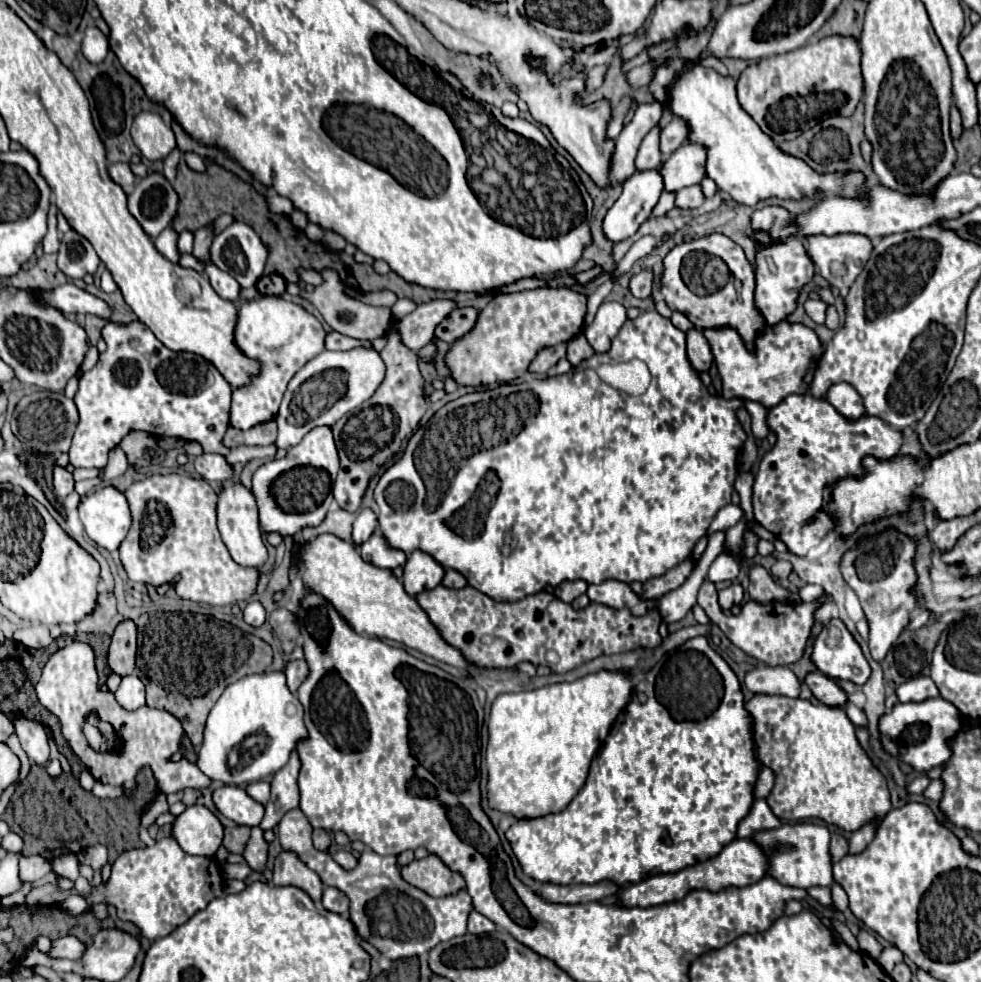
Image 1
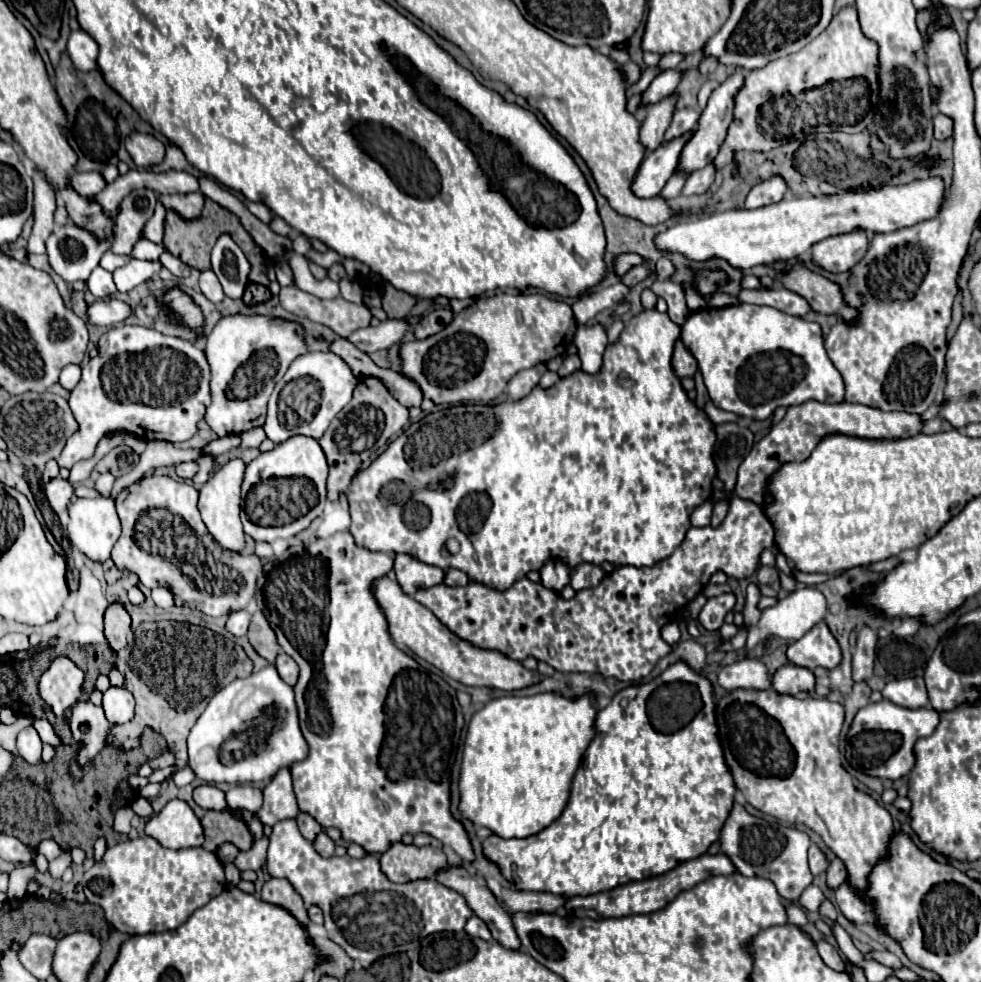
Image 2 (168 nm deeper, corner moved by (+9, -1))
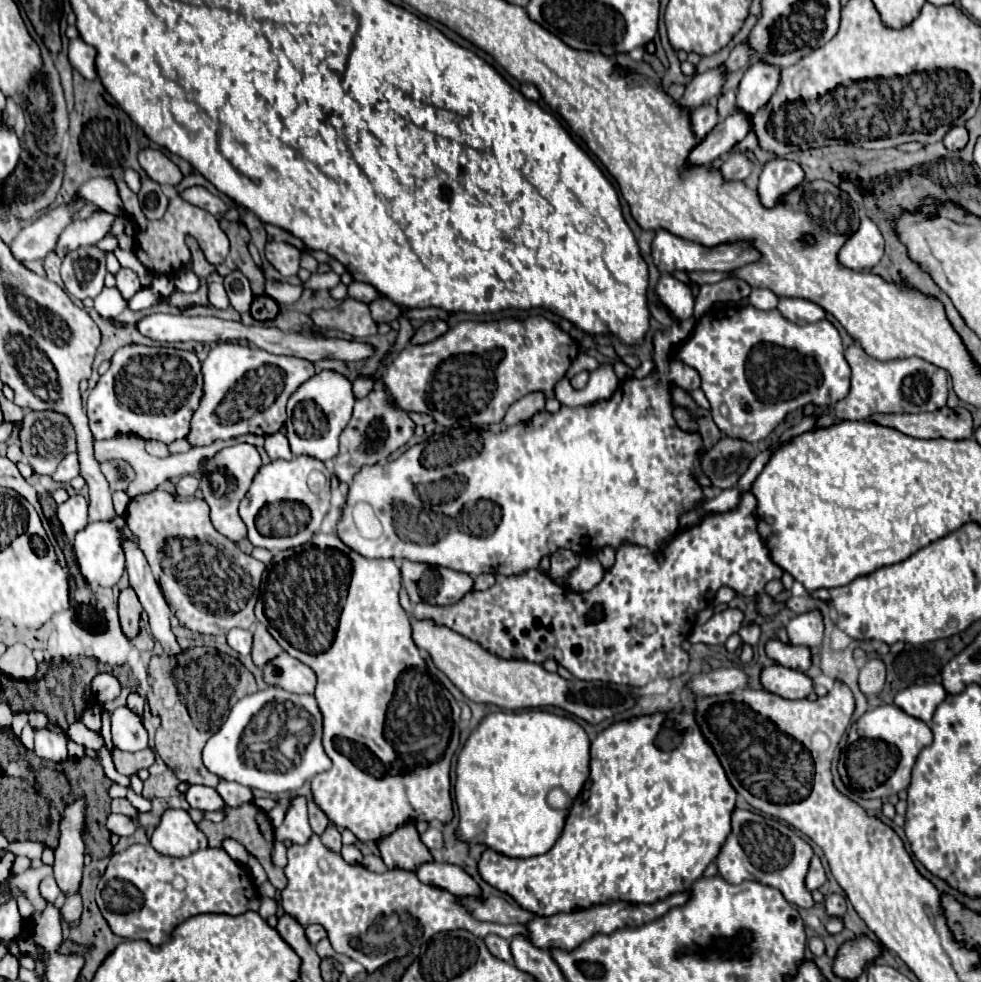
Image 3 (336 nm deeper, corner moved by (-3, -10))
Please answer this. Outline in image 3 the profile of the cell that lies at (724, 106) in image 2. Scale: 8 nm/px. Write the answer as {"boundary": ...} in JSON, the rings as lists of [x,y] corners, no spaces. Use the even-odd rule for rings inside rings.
{"boundary":[[[762,61],[750,65],[736,91],[736,109],[750,115],[764,107],[772,93],[776,91],[778,79],[780,79],[778,67],[766,65]]]}

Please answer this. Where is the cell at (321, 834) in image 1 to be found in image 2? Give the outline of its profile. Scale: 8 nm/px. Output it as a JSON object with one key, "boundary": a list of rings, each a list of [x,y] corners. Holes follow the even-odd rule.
{"boundary":[[[300,812],[300,814],[296,816],[296,822],[298,822],[298,828],[300,828],[302,836],[308,838],[310,842],[314,842],[316,834],[322,830],[322,826],[320,826],[310,814],[306,814],[306,812]]]}

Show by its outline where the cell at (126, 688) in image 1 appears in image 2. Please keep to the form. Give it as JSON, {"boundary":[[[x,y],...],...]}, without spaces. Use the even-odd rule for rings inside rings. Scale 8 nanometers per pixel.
{"boundary":[[[108,688],[104,692],[104,714],[110,724],[126,724],[134,716],[134,698],[126,688]]]}

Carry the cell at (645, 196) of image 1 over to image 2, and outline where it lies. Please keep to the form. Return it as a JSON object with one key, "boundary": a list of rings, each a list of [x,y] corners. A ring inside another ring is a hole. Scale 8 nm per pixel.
{"boundary":[[[694,130],[682,134],[680,138],[674,138],[670,142],[660,144],[656,150],[648,152],[644,158],[634,182],[632,190],[640,198],[652,198],[658,196],[668,178],[676,172],[678,162],[680,162],[680,152],[686,146],[686,142],[692,138]]]}

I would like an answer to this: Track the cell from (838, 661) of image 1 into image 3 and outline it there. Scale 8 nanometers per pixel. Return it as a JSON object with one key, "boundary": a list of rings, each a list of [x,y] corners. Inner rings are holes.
{"boundary":[[[772,639],[766,643],[766,653],[770,659],[778,661],[784,667],[796,669],[806,673],[812,667],[812,651],[808,651],[808,647],[794,647],[794,645],[784,645],[778,639]]]}

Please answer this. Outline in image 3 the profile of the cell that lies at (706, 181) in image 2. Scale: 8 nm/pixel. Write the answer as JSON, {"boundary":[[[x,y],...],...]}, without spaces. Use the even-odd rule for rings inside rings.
{"boundary":[[[730,153],[724,161],[724,165],[720,167],[720,173],[722,173],[724,181],[744,181],[750,175],[752,167],[754,167],[754,163],[750,163],[746,155]]]}

